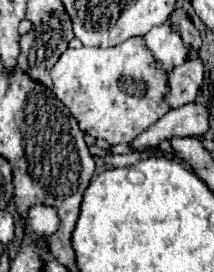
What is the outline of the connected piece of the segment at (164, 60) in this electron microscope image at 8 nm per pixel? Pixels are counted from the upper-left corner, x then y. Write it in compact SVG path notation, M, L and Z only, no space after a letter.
M168 23L150 29L144 35L144 45L152 51L156 63L166 73L170 73L174 67L182 65L188 55L188 45Z

